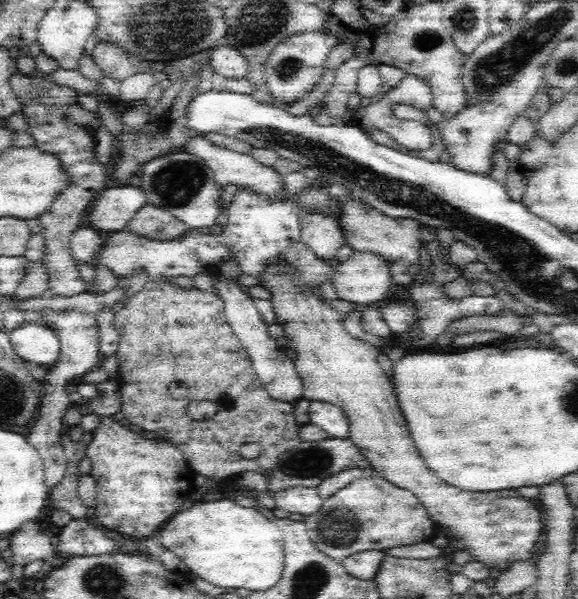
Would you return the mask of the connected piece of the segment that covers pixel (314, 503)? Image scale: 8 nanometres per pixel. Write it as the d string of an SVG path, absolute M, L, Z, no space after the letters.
M291 487L271 494L275 499L276 507L291 513L301 515L313 515L321 509L323 498L319 496L318 490L307 487Z

